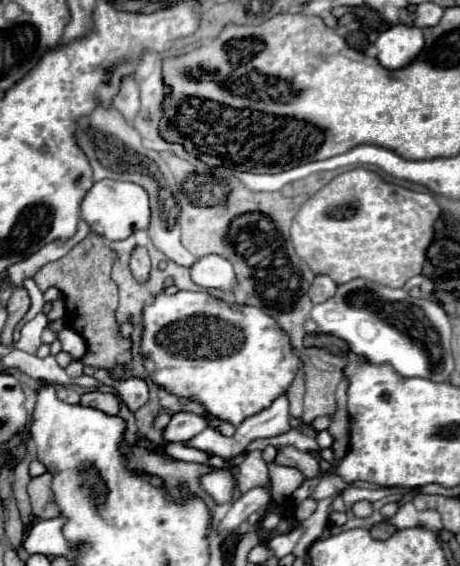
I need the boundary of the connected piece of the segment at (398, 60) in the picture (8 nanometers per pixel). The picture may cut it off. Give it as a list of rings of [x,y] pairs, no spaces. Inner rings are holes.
[[[392,25],[390,29],[382,31],[376,39],[376,49],[378,49],[378,61],[390,71],[402,69],[408,63],[412,63],[418,53],[424,47],[424,37],[422,29],[416,25]]]

